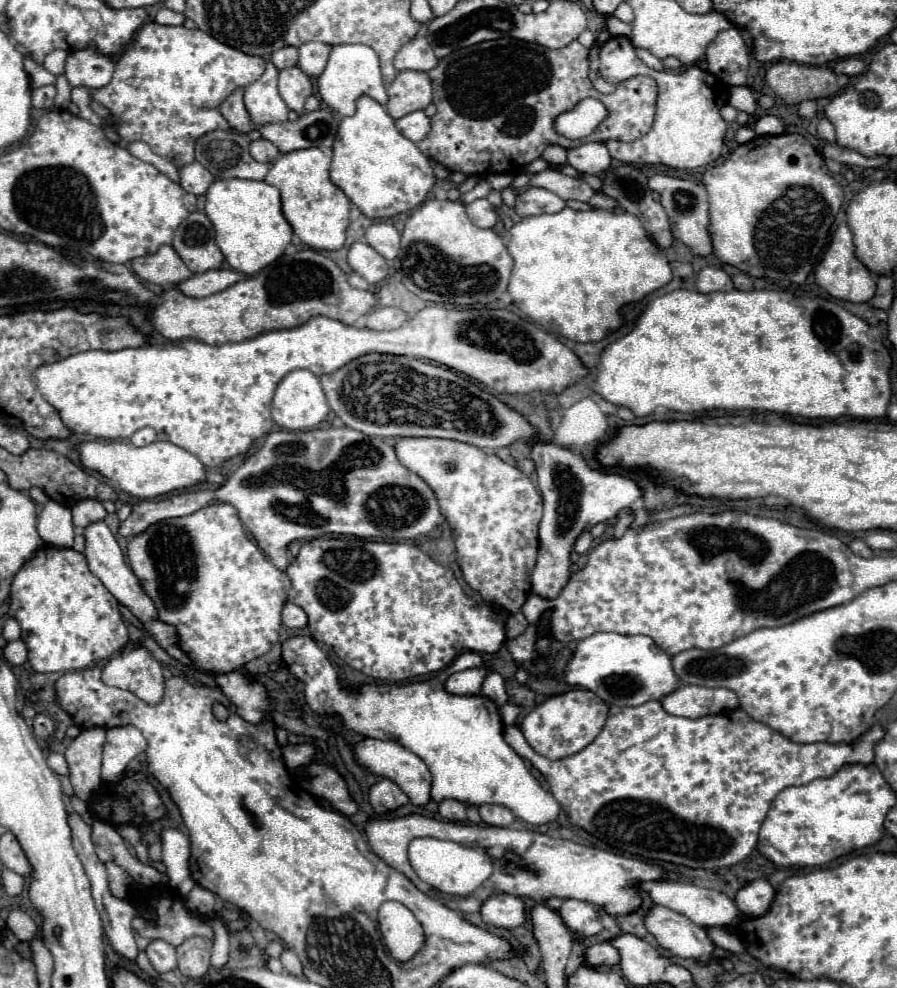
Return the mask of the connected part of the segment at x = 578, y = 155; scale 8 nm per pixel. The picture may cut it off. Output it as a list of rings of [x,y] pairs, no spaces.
[[[582,143],[580,147],[568,149],[568,165],[580,173],[602,173],[610,167],[610,161],[604,143]]]

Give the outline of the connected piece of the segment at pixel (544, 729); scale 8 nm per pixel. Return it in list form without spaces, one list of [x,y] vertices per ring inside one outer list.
[[[576,689],[564,695],[552,697],[542,705],[536,705],[521,720],[519,727],[528,745],[538,755],[548,759],[562,759],[582,751],[586,745],[590,745],[590,741],[594,741],[594,737],[602,731],[602,725],[606,723],[606,713],[608,713],[608,705],[598,695],[584,689]]]

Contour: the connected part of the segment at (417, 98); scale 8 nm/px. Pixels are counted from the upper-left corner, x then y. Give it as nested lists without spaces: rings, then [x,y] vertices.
[[[400,71],[388,87],[386,111],[400,119],[412,111],[426,109],[432,103],[432,81],[428,73]]]

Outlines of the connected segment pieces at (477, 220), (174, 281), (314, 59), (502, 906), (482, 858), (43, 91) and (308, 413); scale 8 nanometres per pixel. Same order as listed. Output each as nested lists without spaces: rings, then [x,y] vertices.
[[[476,199],[474,203],[466,205],[466,213],[470,221],[482,229],[492,229],[496,225],[496,209],[488,203],[488,199]]]
[[[170,245],[160,247],[154,255],[134,259],[132,269],[140,279],[162,287],[176,287],[194,275]]]
[[[314,41],[304,43],[298,47],[298,67],[310,77],[318,77],[326,67],[328,55],[330,55],[330,45]]]
[[[492,895],[480,909],[482,919],[488,925],[514,929],[526,923],[526,905],[520,897],[514,895]]]
[[[414,839],[408,847],[410,863],[416,875],[438,891],[450,895],[470,895],[478,889],[492,873],[492,861],[482,849],[468,849],[454,841],[438,841],[438,839]]]
[[[56,87],[32,89],[32,107],[34,109],[52,109],[56,97]]]
[[[300,369],[300,371],[288,373],[288,375],[280,381],[280,385],[278,385],[276,393],[274,393],[272,419],[274,419],[280,427],[284,427],[284,429],[288,429],[288,431],[314,429],[318,423],[322,423],[322,421],[328,417],[328,411],[330,411],[330,407],[328,407],[328,401],[326,401],[324,391],[322,391],[322,387],[320,387],[320,379],[318,379],[314,373],[310,373],[310,371]]]

